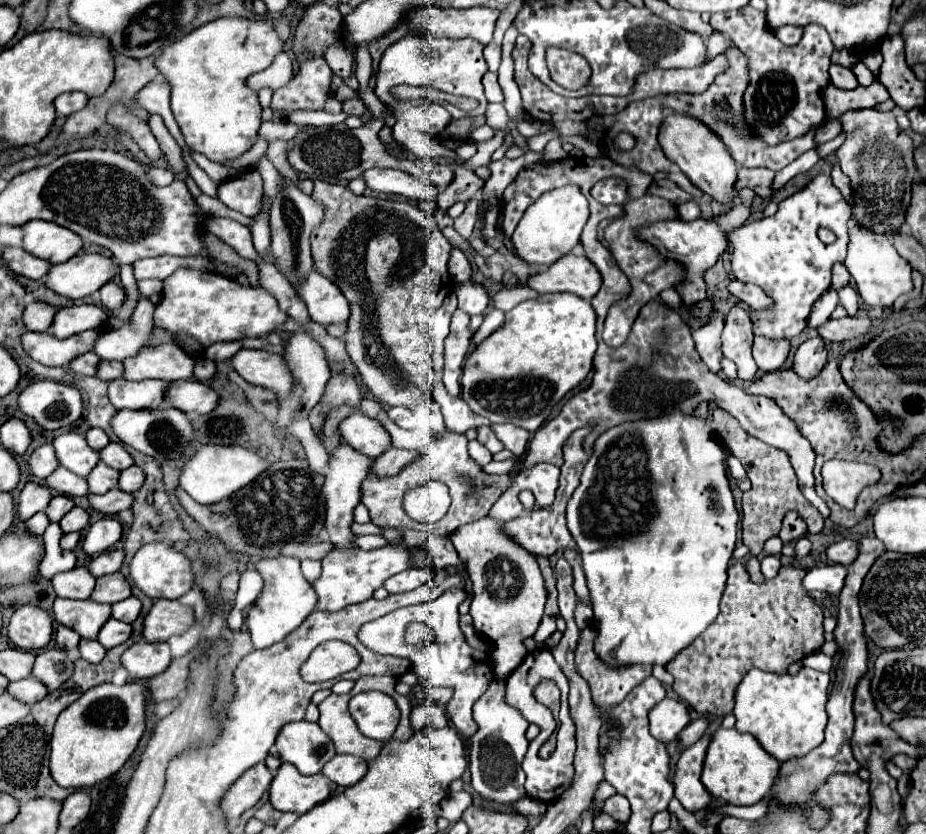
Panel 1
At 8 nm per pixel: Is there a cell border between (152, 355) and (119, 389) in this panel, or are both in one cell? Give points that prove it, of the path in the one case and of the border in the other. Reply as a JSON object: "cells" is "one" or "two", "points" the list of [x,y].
{"cells":"two","points":[[123,378],[126,378],[130,381],[159,379],[164,380],[168,383]]}

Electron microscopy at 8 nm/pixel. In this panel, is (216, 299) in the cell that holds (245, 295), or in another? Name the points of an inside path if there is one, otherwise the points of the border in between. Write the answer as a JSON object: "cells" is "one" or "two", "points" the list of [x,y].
{"cells":"one","points":[[231,302]]}

